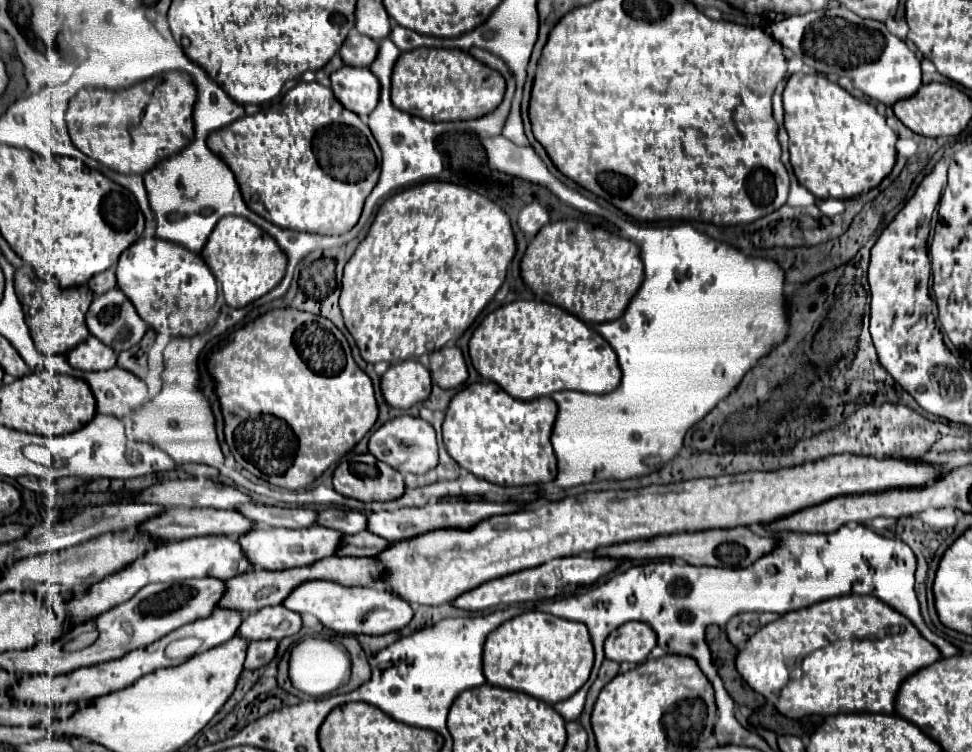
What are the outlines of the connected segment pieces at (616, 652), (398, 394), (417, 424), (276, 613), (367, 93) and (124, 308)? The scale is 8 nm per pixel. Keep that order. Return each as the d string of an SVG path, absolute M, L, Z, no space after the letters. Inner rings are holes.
M626 622L616 628L604 642L608 660L614 662L644 662L656 646L654 630L642 622Z
M418 360L390 366L380 378L380 390L386 404L400 410L424 402L430 396L430 388L430 372Z
M398 416L394 420L388 420L370 436L368 448L378 460L390 464L398 472L426 474L430 468L434 468L434 464L438 464L438 446L436 446L434 428L422 418L414 416Z
M270 606L262 608L258 612L252 612L244 616L242 626L238 628L238 636L244 640L282 640L286 636L298 634L302 628L302 618L296 612L290 612L288 608Z
M342 66L330 74L336 100L350 112L366 118L378 104L380 84L368 68Z
M118 288L94 298L86 314L86 326L92 336L110 346L116 354L138 344L148 328L134 304Z

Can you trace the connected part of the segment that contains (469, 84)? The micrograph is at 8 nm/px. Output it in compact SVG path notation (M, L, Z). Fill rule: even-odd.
M416 48L402 52L392 70L392 104L428 122L472 120L492 112L504 96L504 78L462 50Z

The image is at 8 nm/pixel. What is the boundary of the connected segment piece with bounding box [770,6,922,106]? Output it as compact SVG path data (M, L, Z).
M842 6L774 22L770 34L816 74L846 76L852 80L854 88L886 106L912 96L922 84L920 60L906 42L896 38L882 22L860 18Z

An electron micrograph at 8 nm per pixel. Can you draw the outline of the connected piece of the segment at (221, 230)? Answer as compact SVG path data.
M226 216L214 226L214 232L202 248L202 258L222 286L226 304L232 308L242 308L252 300L264 296L280 284L286 272L286 256L278 244L274 244L266 232L242 216Z

